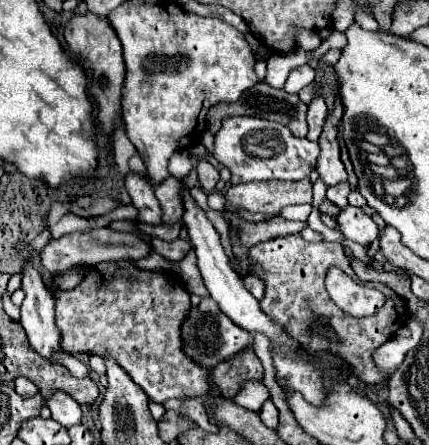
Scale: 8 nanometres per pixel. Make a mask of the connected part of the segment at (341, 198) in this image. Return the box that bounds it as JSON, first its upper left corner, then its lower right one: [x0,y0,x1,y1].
[326,180,352,208]

